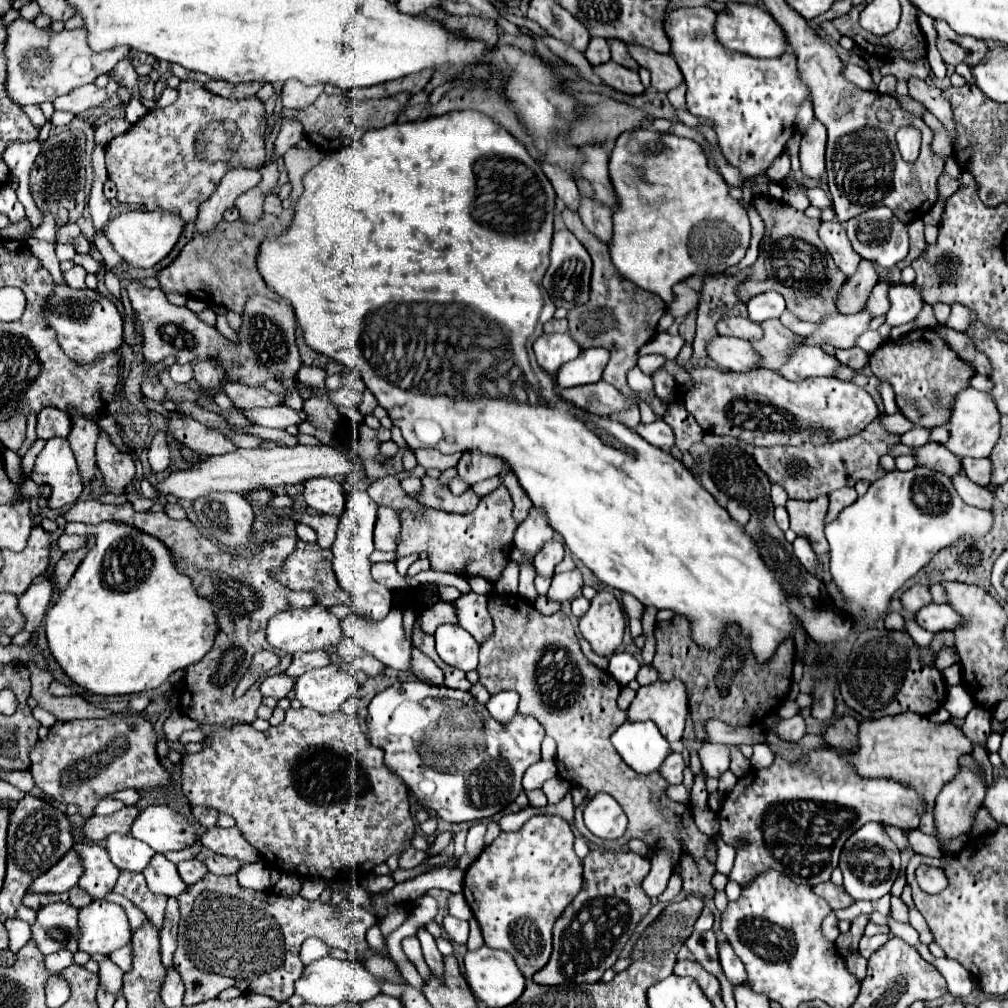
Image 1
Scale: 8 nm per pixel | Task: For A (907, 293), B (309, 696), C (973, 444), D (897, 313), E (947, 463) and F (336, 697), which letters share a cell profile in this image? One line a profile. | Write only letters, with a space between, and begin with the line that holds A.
A D
B F
C
E

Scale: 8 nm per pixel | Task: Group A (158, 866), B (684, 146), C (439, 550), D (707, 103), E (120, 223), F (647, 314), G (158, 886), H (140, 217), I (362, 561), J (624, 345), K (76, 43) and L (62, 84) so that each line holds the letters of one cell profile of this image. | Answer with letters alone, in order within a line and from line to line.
A G
B
C
D
E H
F J
I
K L

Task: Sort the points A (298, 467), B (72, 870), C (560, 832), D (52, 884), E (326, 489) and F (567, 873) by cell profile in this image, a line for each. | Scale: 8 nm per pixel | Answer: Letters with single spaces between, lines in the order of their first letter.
A
B D
C F
E

